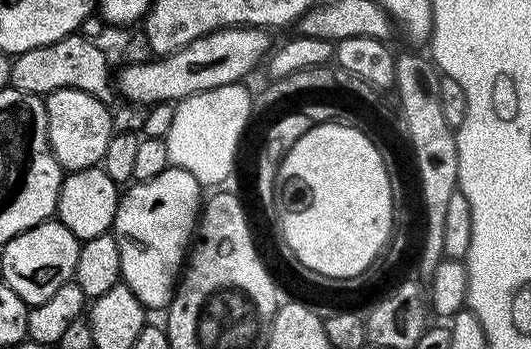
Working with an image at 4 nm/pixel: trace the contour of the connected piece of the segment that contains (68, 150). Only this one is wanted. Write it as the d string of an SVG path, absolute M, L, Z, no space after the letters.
M61 89L45 94L46 118L48 119L48 139L54 158L62 164L63 170L92 169L101 162L104 151L108 151L108 143L115 135L111 110L107 102L98 101L92 95L75 89Z

